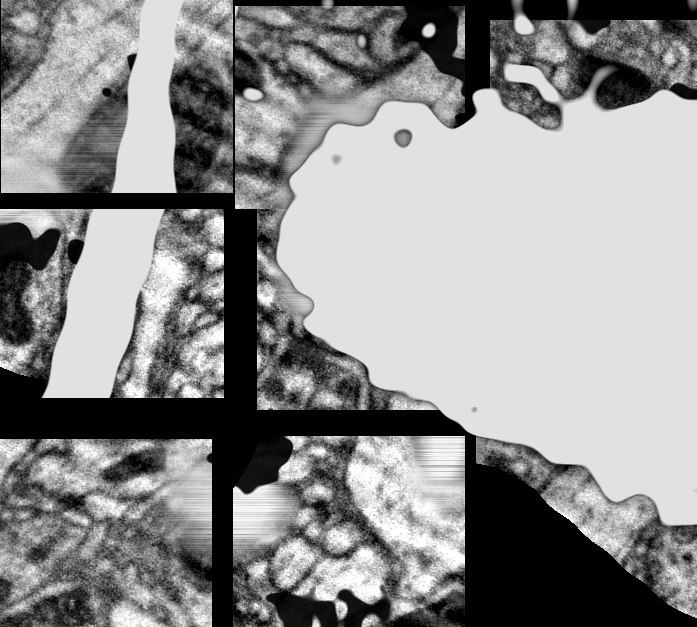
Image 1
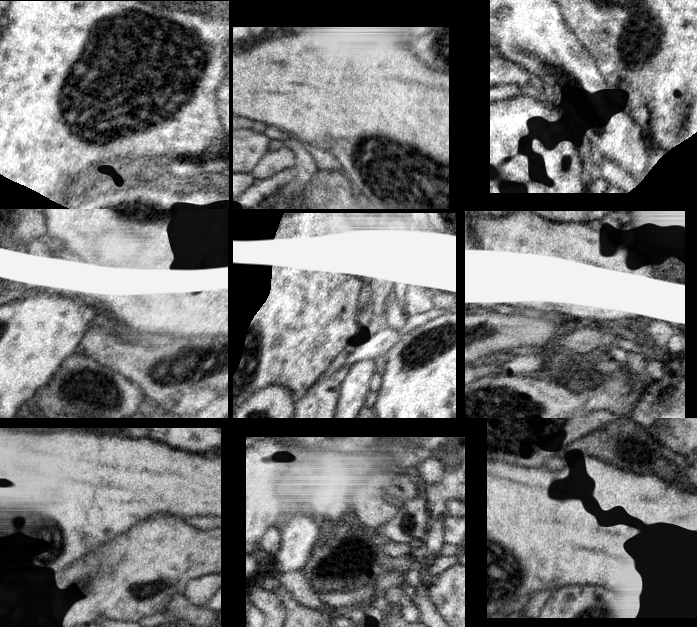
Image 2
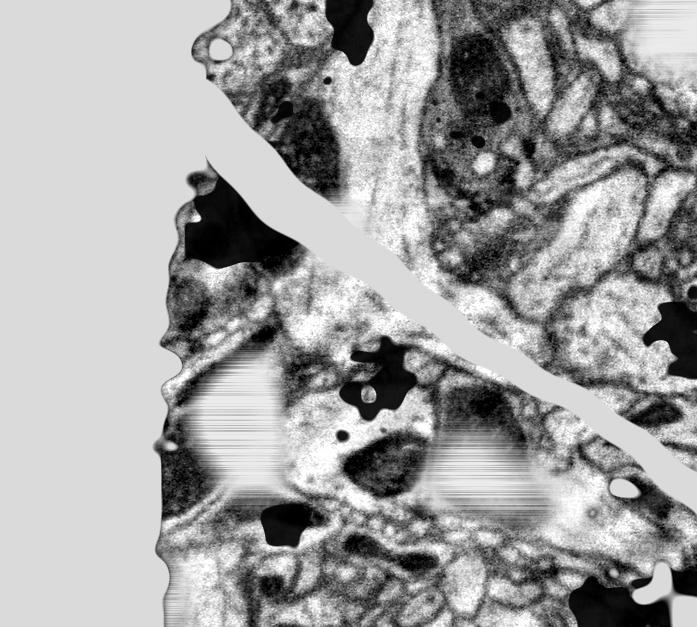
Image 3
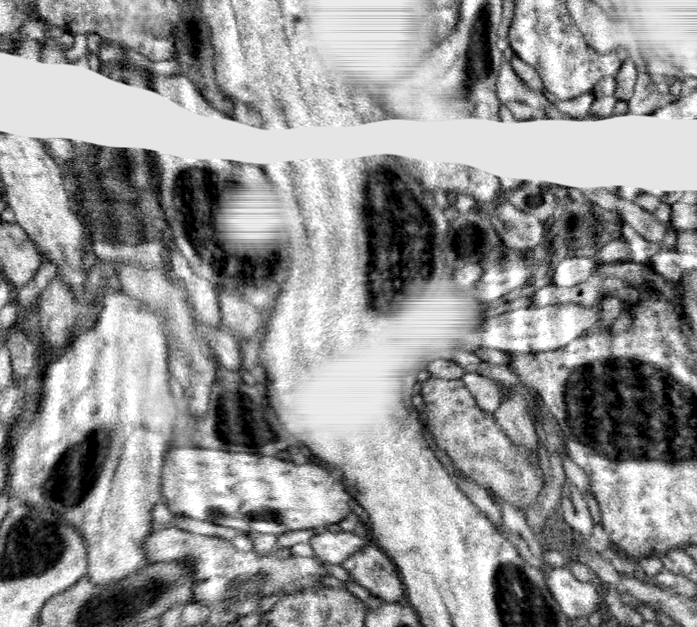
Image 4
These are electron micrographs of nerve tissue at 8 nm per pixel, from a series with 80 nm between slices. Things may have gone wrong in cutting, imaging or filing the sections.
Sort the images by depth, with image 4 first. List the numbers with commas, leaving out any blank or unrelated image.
4, 2, 1, 3

